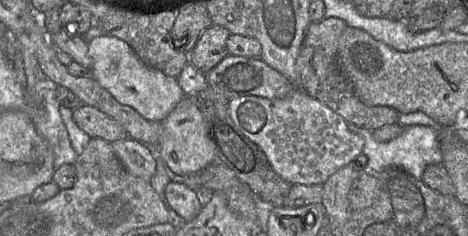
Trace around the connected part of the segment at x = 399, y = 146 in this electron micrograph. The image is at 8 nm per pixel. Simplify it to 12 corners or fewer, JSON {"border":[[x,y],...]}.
{"border":[[347,122],[364,139],[367,170],[391,165],[421,179],[425,168],[442,164],[438,130],[404,127],[388,142],[373,130]]}

